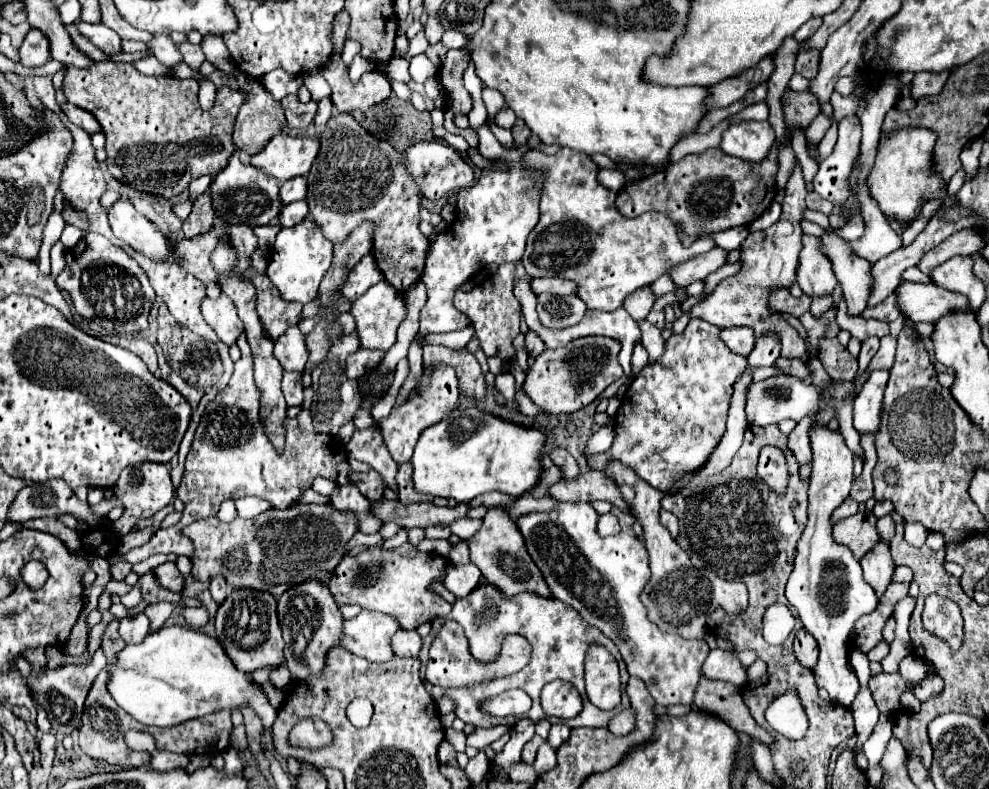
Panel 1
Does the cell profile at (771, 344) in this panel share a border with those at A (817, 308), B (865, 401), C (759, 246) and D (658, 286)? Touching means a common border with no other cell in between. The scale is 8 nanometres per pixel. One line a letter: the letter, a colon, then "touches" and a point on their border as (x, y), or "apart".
A: apart
B: apart
C: touches (775, 336)
D: apart

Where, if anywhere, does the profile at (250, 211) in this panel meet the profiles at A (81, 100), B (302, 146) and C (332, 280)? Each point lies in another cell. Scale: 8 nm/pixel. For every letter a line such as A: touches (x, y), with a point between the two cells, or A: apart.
A: touches (227, 162)
B: touches (264, 172)
C: apart

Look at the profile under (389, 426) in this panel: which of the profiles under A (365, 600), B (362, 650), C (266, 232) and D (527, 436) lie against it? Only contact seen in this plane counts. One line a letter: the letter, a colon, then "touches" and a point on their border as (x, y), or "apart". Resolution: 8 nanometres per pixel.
A: apart
B: apart
C: apart
D: touches (428, 427)

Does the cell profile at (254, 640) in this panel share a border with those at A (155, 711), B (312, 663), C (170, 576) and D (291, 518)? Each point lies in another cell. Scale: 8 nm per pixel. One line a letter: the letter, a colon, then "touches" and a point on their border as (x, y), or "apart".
A: touches (230, 657)
B: touches (280, 630)
C: apart
D: touches (258, 589)

